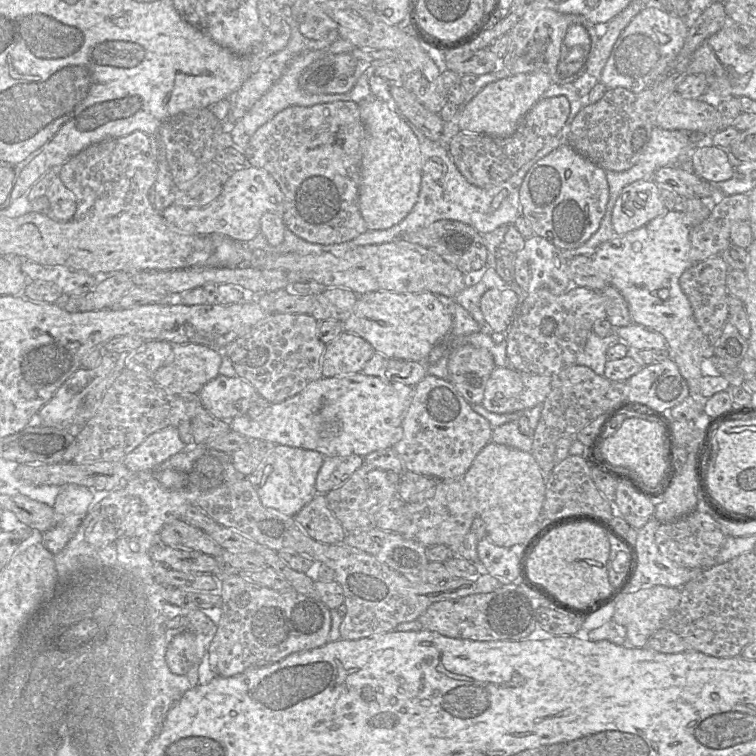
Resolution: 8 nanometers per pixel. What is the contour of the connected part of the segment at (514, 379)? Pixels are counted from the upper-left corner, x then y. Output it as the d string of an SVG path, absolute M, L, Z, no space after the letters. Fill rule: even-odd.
M495 367L481 405L492 413L508 414L542 404L551 390L551 376L527 374L512 367Z

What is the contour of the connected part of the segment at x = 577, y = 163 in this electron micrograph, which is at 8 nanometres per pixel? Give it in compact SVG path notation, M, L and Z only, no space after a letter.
M568 144L536 162L526 173L519 190L521 215L531 224L535 235L560 250L574 249L584 244L598 230L609 199L606 172L603 168L575 152Z

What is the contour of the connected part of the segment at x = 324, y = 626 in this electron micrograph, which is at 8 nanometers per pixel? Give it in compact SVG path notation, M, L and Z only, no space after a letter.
M229 568L218 576L222 597L222 616L209 646L209 664L217 676L231 677L251 667L281 661L292 653L319 648L328 643L331 629L330 609L319 598L305 596L296 590L279 592L247 581L239 576L241 569Z

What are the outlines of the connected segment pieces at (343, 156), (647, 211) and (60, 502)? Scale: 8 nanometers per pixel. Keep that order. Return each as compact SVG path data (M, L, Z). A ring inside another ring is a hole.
M353 101L289 106L256 130L245 155L248 164L268 172L282 190L286 228L311 243L338 244L367 230L359 209L362 138L360 109Z
M637 180L619 193L612 209L612 228L617 236L624 235L667 211L657 184Z
M68 484L60 486L60 492L58 493L53 509L57 516L56 525L43 533L44 546L53 554L57 554L61 551L72 536L76 533L83 518L89 511L92 502L95 499L94 491L89 488L76 484Z

